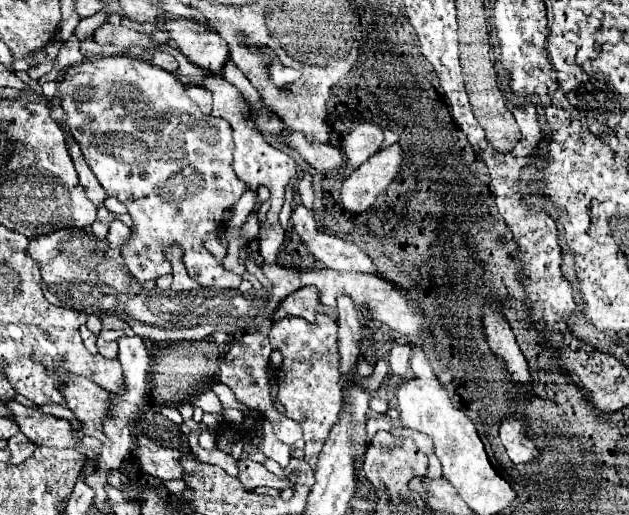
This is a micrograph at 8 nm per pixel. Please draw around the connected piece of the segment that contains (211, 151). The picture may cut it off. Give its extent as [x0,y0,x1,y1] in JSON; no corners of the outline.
[57,56,247,288]

